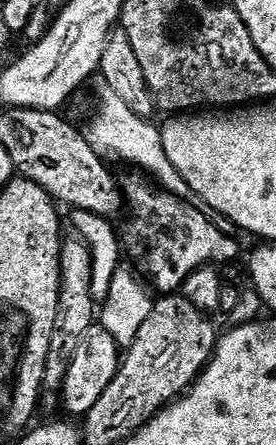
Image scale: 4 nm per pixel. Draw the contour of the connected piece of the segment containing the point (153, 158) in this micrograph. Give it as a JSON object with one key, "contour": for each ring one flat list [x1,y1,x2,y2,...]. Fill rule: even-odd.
{"contour":[[99,80,95,84,95,98,99,103,95,106,95,115,92,116,91,123,85,126,85,133,89,144,98,152,100,158,112,163,128,162,131,168,138,168,155,180,167,178,166,189,178,196,186,195,188,188,185,180,181,180,177,168,173,168,173,164,169,164,169,156,165,156,162,129,158,125,146,122,141,115,134,114,130,104,110,86,110,81]]}

